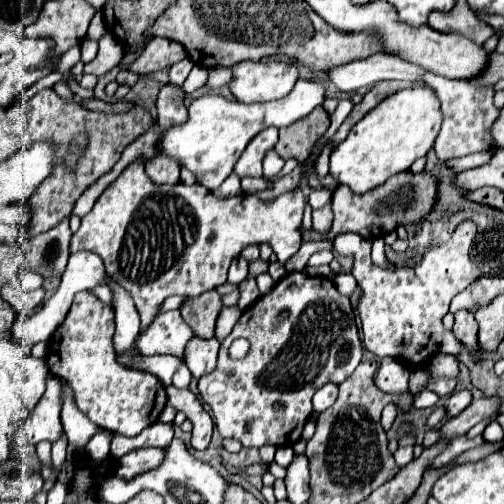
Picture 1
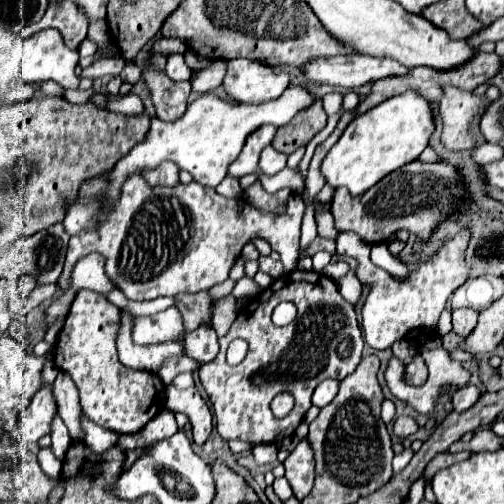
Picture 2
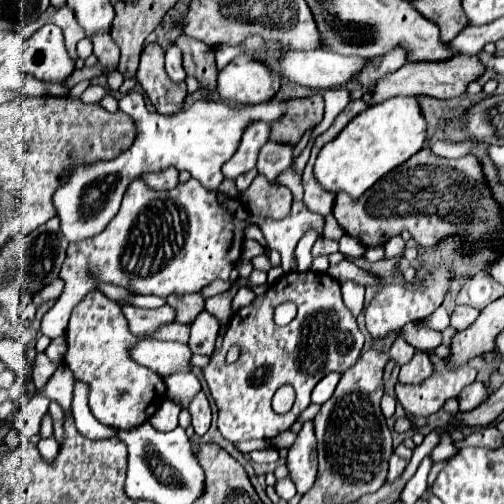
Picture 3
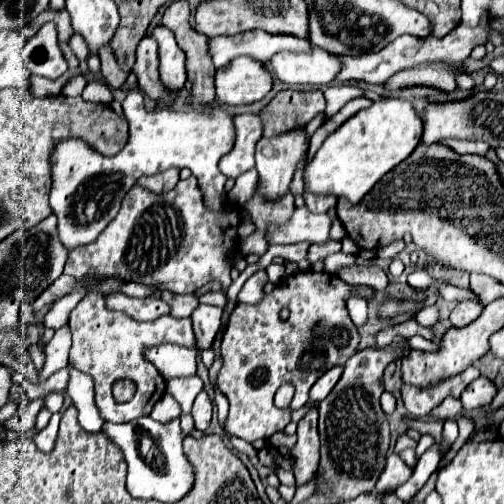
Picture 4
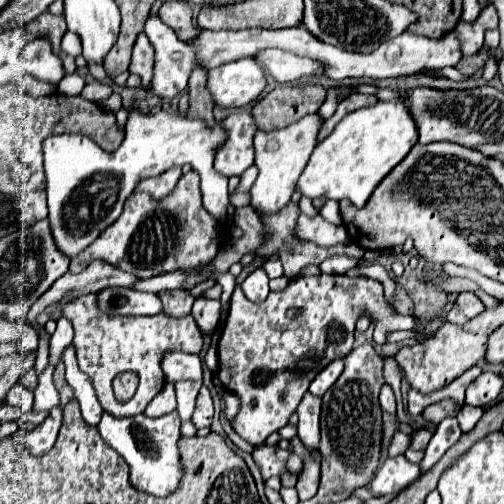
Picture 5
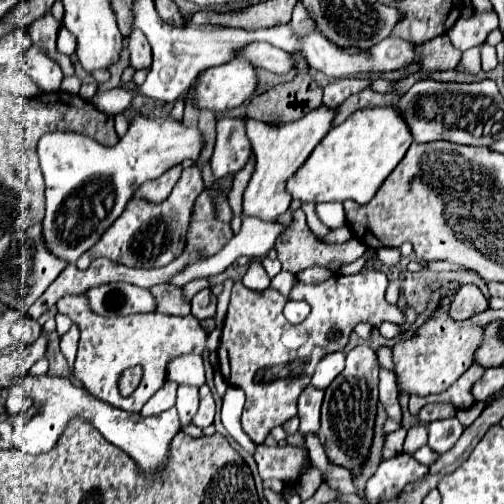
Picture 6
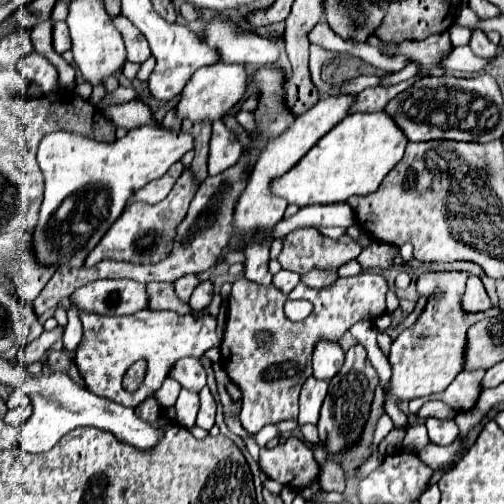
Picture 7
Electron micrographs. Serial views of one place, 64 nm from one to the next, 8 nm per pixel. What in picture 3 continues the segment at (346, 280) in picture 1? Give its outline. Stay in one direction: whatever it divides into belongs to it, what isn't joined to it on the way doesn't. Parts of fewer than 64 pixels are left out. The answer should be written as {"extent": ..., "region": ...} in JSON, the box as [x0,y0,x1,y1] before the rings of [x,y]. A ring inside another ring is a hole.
{"extent":[342,282,364,316],"region":[[[344,282],[342,298],[354,316],[358,316],[364,310],[364,286],[360,286],[356,282]]]}

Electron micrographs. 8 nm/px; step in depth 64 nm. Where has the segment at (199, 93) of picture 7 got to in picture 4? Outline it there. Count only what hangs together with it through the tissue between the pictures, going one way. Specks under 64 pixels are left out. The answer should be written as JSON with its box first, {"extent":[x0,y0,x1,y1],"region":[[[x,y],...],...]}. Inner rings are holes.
{"extent":[216,56,274,106],"region":[[[240,56],[216,72],[216,98],[226,106],[260,102],[274,84],[272,72],[248,56]]]}

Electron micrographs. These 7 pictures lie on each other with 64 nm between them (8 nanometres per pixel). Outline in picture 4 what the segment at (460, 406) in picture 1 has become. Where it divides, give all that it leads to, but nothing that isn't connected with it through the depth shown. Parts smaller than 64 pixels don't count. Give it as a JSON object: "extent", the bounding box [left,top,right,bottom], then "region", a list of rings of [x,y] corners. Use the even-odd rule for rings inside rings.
{"extent":[460,376,498,410],"region":[[[480,376],[476,378],[460,396],[464,410],[476,410],[482,406],[488,406],[492,402],[492,396],[496,396],[498,388],[488,378]]]}

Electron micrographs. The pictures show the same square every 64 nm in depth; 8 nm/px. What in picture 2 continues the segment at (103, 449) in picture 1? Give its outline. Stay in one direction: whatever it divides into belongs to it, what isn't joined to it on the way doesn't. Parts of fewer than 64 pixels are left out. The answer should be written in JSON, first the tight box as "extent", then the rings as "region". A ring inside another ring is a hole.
{"extent":[82,416,118,456],"region":[[[82,416],[82,428],[86,430],[86,446],[90,446],[90,450],[100,456],[102,452],[106,452],[110,446],[116,444],[118,440],[118,434],[112,432],[112,430],[106,430],[106,428],[100,428],[96,424],[92,424],[86,416]]]}

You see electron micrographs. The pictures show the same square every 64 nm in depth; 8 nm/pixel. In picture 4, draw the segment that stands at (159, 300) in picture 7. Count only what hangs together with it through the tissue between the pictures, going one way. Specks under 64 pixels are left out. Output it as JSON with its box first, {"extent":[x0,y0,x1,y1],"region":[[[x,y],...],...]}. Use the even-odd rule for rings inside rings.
{"extent":[160,292,200,318],"region":[[[162,292],[160,296],[164,302],[170,304],[172,316],[174,318],[190,318],[192,312],[198,308],[200,300],[194,294],[172,294],[172,292]]]}

